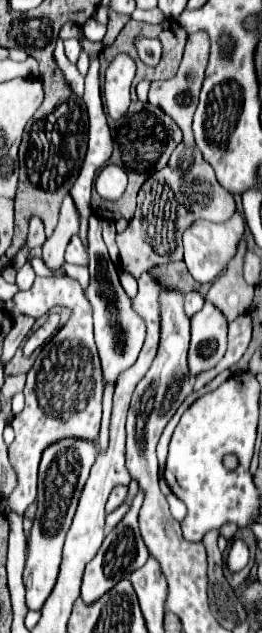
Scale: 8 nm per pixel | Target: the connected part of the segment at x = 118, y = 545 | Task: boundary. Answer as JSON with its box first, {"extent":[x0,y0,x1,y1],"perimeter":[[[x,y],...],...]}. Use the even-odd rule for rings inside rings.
{"extent":[81,497,149,605],"perimeter":[[[135,497],[131,503],[131,509],[127,511],[127,515],[121,519],[121,523],[103,539],[103,545],[99,549],[99,553],[93,557],[93,561],[89,561],[89,565],[85,567],[83,573],[83,583],[81,583],[81,599],[85,605],[95,603],[99,597],[103,597],[111,587],[115,587],[117,581],[121,581],[123,577],[129,577],[135,569],[143,567],[149,559],[149,551],[141,539],[141,535],[137,533],[137,511],[141,507],[143,497]]]}

